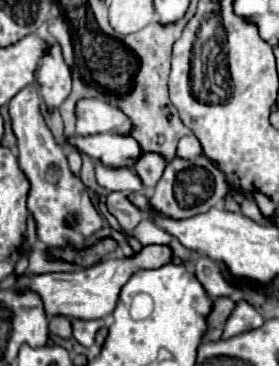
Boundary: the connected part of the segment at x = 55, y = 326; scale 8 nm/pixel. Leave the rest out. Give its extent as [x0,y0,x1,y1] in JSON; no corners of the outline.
[48,316,72,338]

